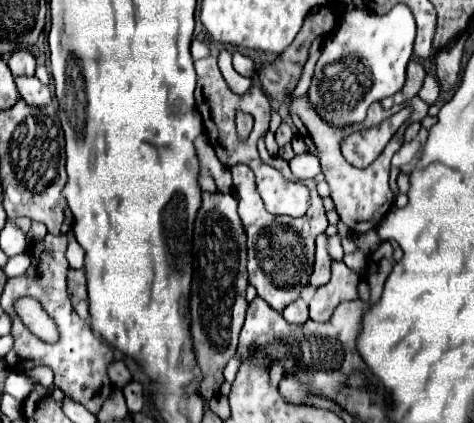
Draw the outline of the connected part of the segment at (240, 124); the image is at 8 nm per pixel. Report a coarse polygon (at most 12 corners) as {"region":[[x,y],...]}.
{"region":[[236,112],[238,138],[248,138],[252,116]]}

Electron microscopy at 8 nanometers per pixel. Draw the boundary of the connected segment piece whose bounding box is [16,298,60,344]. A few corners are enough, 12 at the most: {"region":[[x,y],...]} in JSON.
{"region":[[16,300],[22,324],[42,342],[58,340],[56,322],[38,300]]}

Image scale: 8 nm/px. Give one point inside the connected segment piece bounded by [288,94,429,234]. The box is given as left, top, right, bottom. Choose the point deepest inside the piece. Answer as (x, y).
(362, 197)

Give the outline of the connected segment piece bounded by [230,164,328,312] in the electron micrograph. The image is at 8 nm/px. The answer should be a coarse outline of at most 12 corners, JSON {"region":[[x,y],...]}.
{"region":[[230,168],[248,278],[282,312],[308,288],[326,230],[316,182],[302,218],[272,216],[254,172]]}

